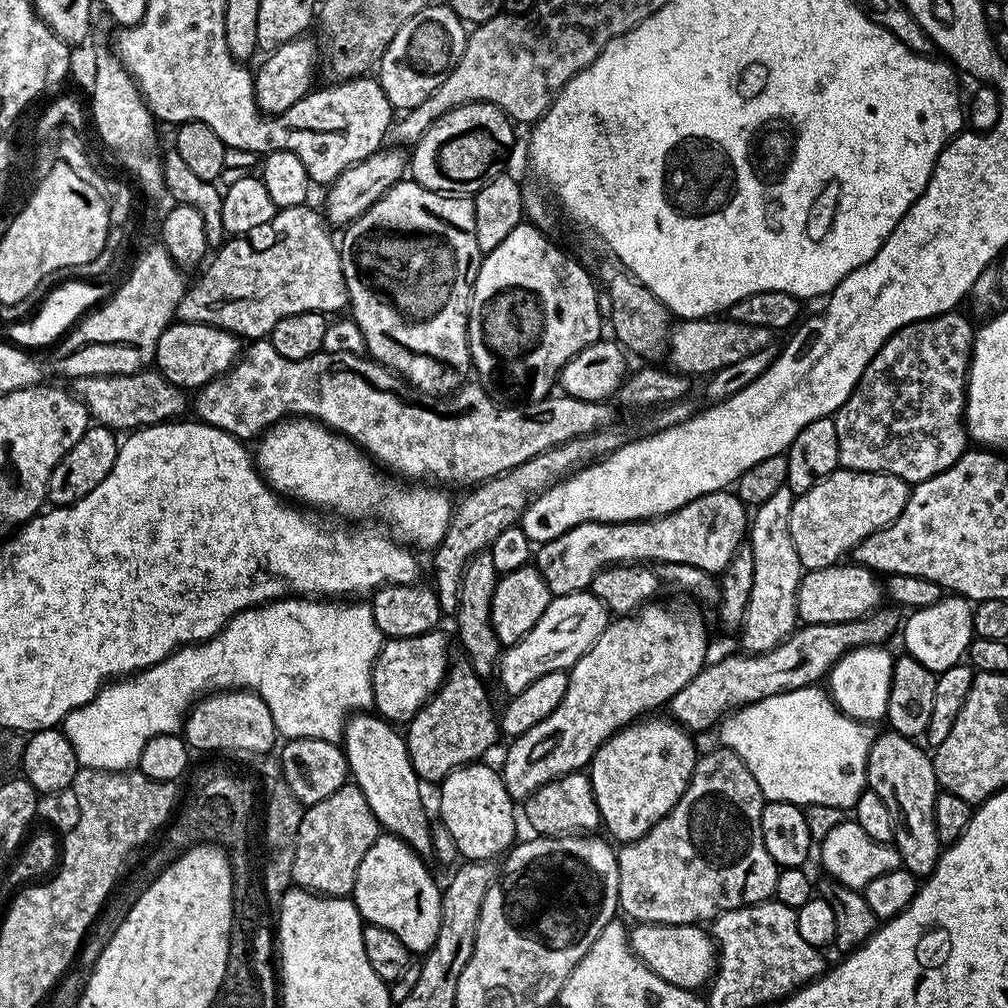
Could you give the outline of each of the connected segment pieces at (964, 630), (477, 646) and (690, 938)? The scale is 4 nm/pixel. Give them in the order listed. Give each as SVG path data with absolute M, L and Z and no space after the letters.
M944 594L938 602L934 602L925 608L917 608L911 613L912 616L903 621L902 636L904 632L904 648L903 651L907 655L914 657L918 662L922 662L922 666L926 666L926 670L934 673L945 672L950 666L961 663L965 659L969 646L974 639L972 630L972 610L973 605L965 600L962 596L955 594Z
M485 550L472 557L462 574L462 590L458 594L458 606L454 613L456 619L456 636L464 647L466 657L472 671L481 678L493 675L494 665L502 652L502 645L492 629L492 595L496 589L498 573L494 566L491 551Z
M637 923L631 929L630 943L636 957L646 966L650 966L650 970L654 970L658 978L679 988L703 989L718 967L718 949L711 935L699 924Z

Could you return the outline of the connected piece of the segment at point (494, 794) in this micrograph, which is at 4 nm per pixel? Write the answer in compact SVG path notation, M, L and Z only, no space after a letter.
M477 762L466 764L463 768L455 768L445 780L439 781L438 784L438 788L440 788L439 823L444 824L446 830L450 830L450 838L454 838L457 853L461 857L465 856L463 859L468 862L491 861L491 856L498 855L497 857L499 857L501 854L507 853L517 839L516 816L518 820L518 812L517 809L516 812L512 809L514 801L506 790L504 777L497 769L495 772L490 765L484 763L488 762Z

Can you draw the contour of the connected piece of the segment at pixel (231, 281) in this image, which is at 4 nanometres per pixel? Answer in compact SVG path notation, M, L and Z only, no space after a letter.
M303 203L281 208L276 211L274 218L270 218L270 222L265 222L263 226L225 239L224 243L215 249L211 259L203 265L204 273L197 278L196 285L193 288L191 285L178 302L176 320L185 324L209 324L251 342L271 337L274 326L278 326L282 318L290 318L290 314L333 314L332 312L338 311L340 307L343 309L348 302L348 290L337 241L332 241L325 217L321 213L319 216L314 209L308 207L307 203Z

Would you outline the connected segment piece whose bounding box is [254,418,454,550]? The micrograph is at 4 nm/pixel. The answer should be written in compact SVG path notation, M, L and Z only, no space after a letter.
M285 418L259 437L256 446L256 467L273 492L312 510L325 508L328 512L360 520L356 522L367 521L364 520L367 516L380 516L379 523L405 546L434 550L442 542L452 520L454 504L448 501L446 493L439 492L444 490L436 486L417 486L385 474L357 444L319 420Z

